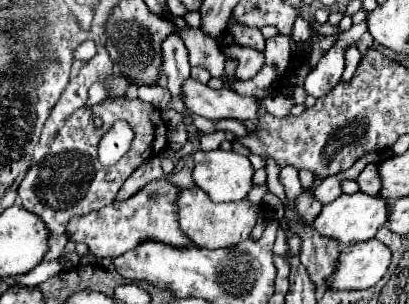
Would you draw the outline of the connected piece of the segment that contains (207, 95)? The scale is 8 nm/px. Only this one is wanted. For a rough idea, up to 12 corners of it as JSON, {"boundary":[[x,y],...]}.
{"boundary":[[194,79],[186,107],[210,121],[256,121],[260,103],[232,89],[214,91]]}

